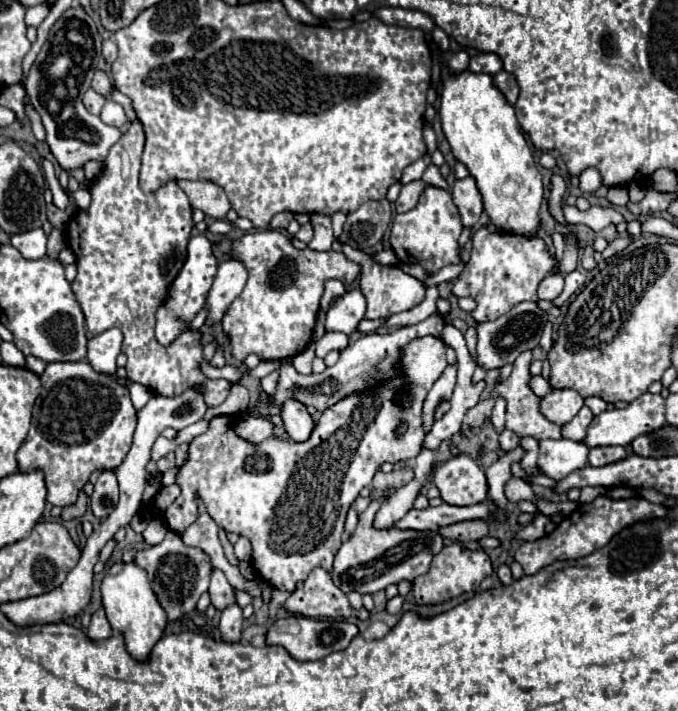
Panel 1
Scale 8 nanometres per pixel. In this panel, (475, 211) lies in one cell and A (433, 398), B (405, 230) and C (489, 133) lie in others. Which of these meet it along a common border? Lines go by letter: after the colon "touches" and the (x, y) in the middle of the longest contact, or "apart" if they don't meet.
A: apart
B: touches (456, 208)
C: touches (478, 191)

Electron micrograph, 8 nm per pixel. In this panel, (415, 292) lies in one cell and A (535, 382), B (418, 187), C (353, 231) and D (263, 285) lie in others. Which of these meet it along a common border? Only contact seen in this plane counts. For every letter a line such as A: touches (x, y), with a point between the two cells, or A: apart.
A: apart
B: apart
C: touches (353, 248)
D: touches (351, 260)

